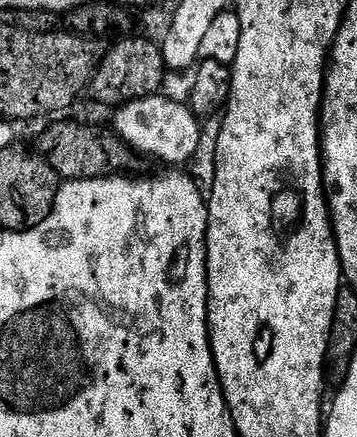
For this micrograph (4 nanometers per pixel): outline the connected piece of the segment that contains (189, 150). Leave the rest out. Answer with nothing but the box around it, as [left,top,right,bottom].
[114,94,201,164]

